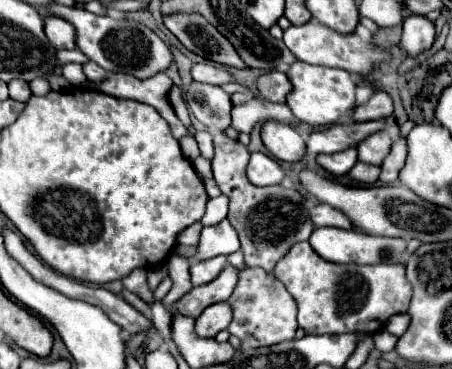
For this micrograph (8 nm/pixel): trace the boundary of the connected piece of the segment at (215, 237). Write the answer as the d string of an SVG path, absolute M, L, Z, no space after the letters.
M224 219L216 225L202 229L200 241L196 245L196 253L192 259L204 261L204 259L212 259L216 255L230 255L238 249L240 249L240 241L238 241L236 229L230 225L228 219Z

